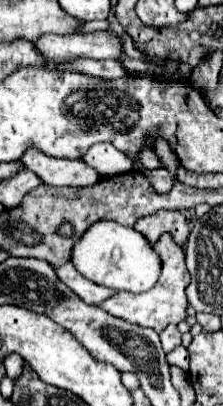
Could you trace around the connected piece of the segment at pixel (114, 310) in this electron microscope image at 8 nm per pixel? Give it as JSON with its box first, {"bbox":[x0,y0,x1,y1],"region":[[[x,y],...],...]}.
{"bbox":[100,233,190,333],"region":[[[170,233],[162,235],[154,247],[158,249],[158,255],[162,257],[162,275],[158,279],[158,283],[144,293],[130,293],[130,291],[120,291],[114,297],[106,299],[100,303],[102,309],[106,309],[110,315],[114,317],[122,317],[124,321],[130,323],[138,323],[142,327],[150,327],[156,333],[162,333],[170,323],[178,325],[180,321],[186,319],[186,287],[190,283],[190,273],[186,269],[186,261],[184,261],[184,249],[174,241],[174,237]]]}

